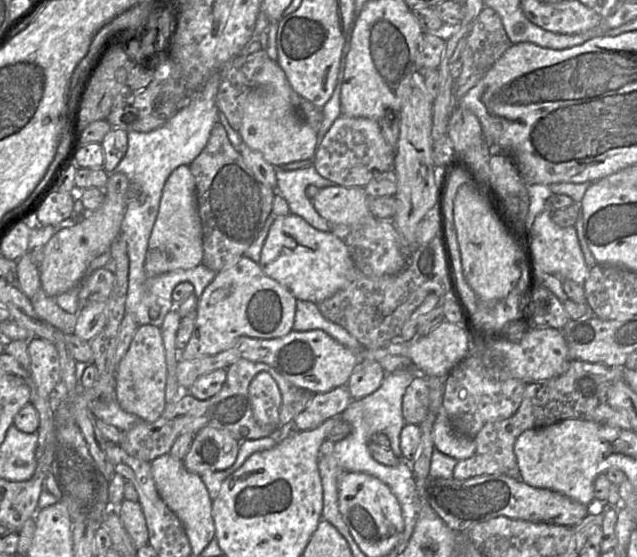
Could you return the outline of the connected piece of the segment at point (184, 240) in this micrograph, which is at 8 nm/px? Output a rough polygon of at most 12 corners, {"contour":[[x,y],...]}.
{"contour":[[188,165],[167,179],[144,270],[202,263],[203,228]]}

